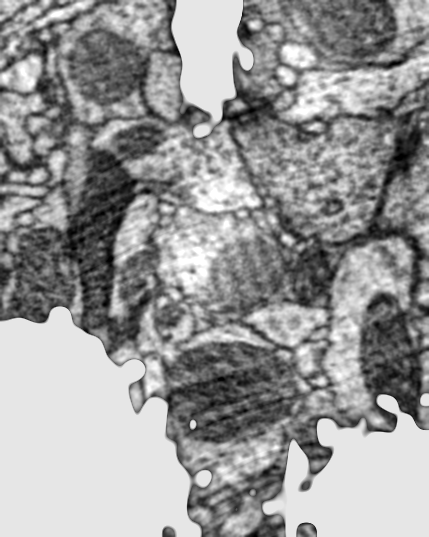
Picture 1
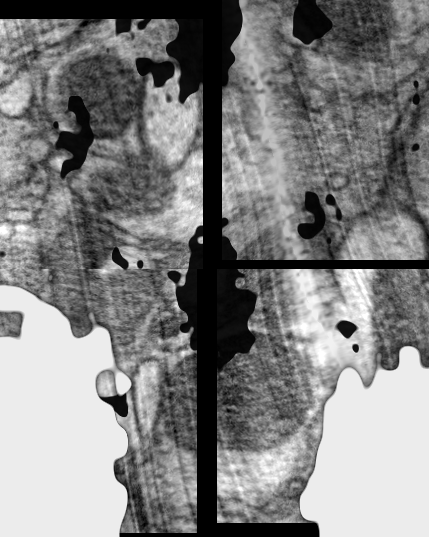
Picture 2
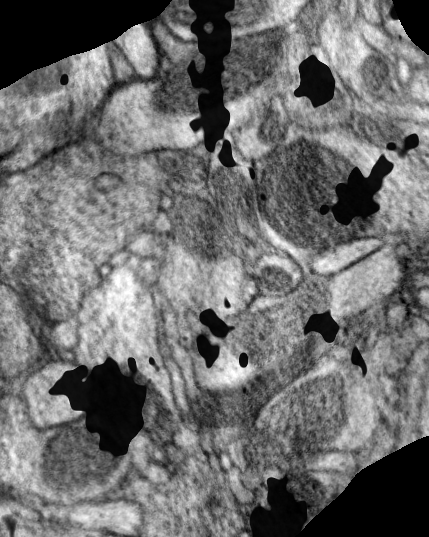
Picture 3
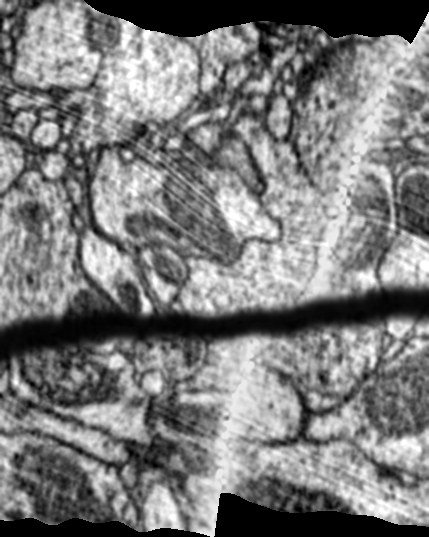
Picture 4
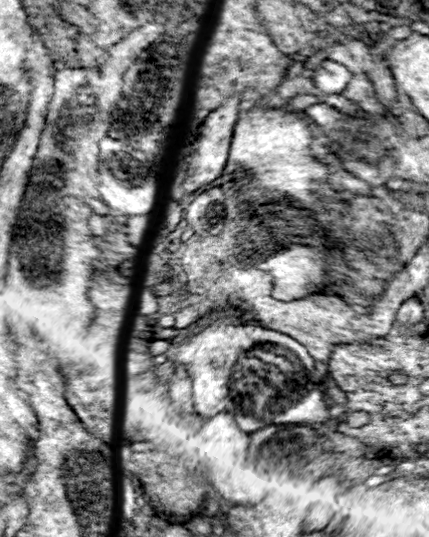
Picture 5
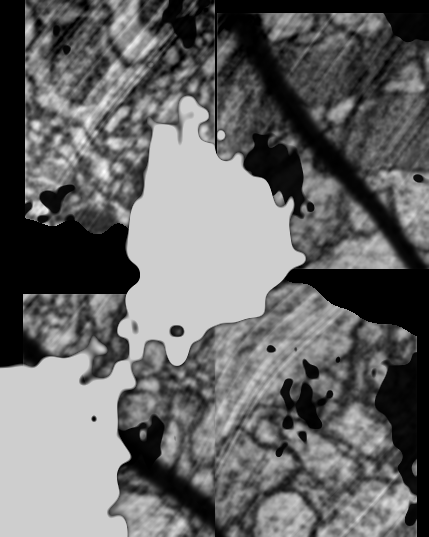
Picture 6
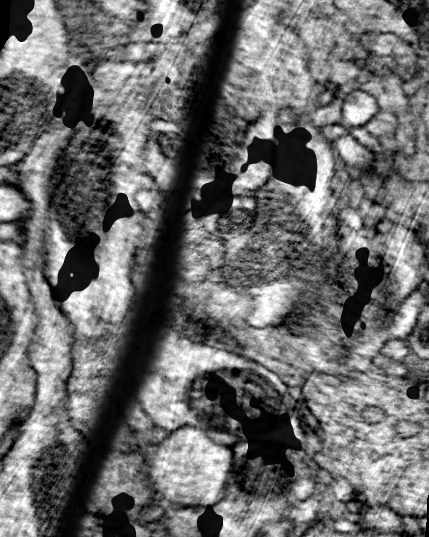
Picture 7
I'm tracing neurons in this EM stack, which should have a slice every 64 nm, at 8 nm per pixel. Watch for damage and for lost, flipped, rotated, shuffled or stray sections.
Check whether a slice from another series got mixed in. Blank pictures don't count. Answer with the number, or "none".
6

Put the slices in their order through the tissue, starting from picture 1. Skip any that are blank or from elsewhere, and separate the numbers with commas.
1, 2, 3, 7, 5, 4

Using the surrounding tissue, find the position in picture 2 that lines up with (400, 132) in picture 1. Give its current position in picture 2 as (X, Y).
(399, 119)

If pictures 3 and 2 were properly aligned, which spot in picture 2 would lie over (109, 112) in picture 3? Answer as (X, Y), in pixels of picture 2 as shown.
(403, 213)

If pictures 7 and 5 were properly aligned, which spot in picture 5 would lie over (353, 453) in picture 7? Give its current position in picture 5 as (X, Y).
(383, 416)

